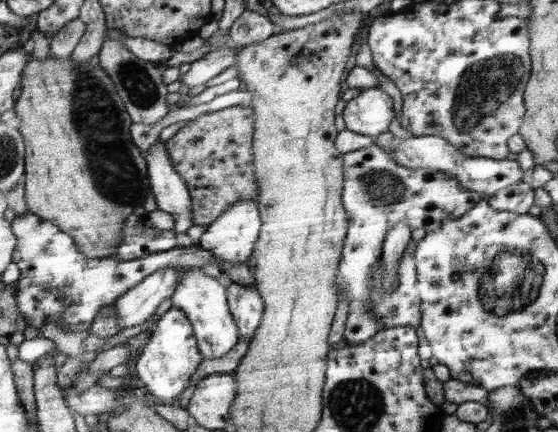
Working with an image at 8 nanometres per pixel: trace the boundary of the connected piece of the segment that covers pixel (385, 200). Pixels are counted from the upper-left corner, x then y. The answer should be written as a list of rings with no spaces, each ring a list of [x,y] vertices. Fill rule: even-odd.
[[[375,143],[342,154],[342,158],[342,205],[349,215],[349,232],[345,237],[341,265],[338,266],[336,286],[337,289],[344,289],[349,300],[349,314],[343,337],[353,344],[370,340],[385,329],[383,318],[379,318],[370,309],[370,297],[375,289],[374,266],[382,257],[382,245],[387,233],[395,225],[407,225],[411,231],[424,229],[431,232],[441,228],[447,220],[466,215],[483,200],[488,200],[488,205],[496,211],[509,211],[519,215],[529,215],[534,204],[533,189],[523,181],[499,190],[490,198],[483,198],[481,194],[463,189],[449,173],[429,168],[409,169],[399,165]]]

